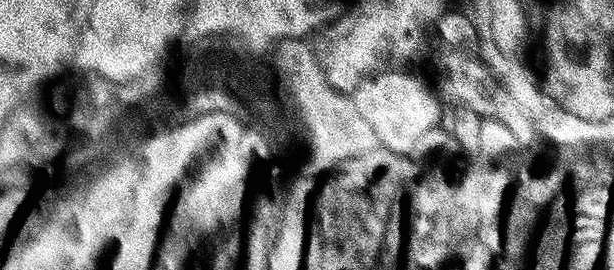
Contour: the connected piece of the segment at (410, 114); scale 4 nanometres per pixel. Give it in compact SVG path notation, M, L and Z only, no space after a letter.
M382 71L366 78L355 92L357 106L363 111L367 123L375 131L378 142L393 153L413 155L417 153L423 135L431 127L441 125L442 98L432 84L405 71Z

